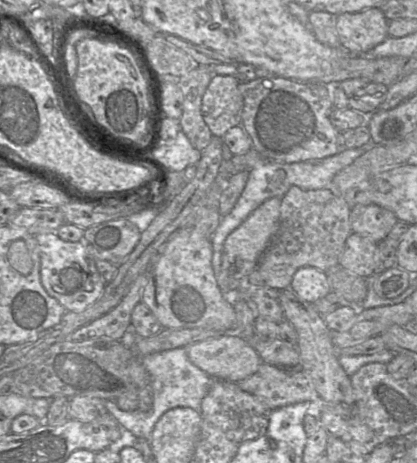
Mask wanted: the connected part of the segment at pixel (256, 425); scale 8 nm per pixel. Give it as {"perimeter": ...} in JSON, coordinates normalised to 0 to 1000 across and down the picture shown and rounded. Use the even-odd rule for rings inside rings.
{"perimeter":[[[516,819],[484,862],[480,892],[523,922],[540,942],[571,959],[631,942],[645,918],[652,886],[614,855],[580,842],[566,825]]]}

